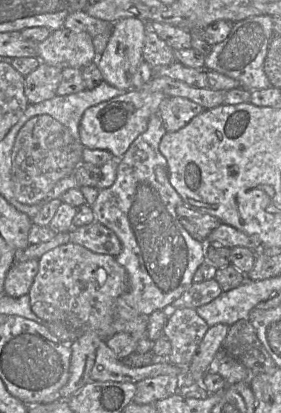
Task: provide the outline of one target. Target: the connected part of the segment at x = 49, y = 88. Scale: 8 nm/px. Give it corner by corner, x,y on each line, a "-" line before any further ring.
46,63
25,76
24,93
29,104
37,104
57,95
62,69

